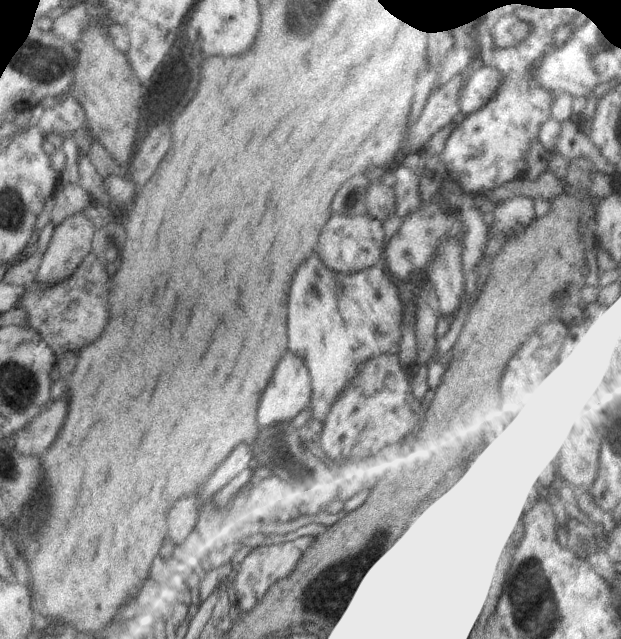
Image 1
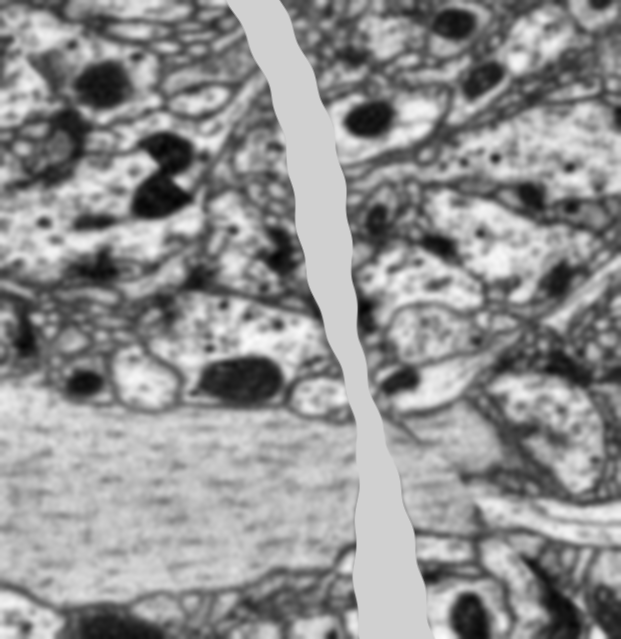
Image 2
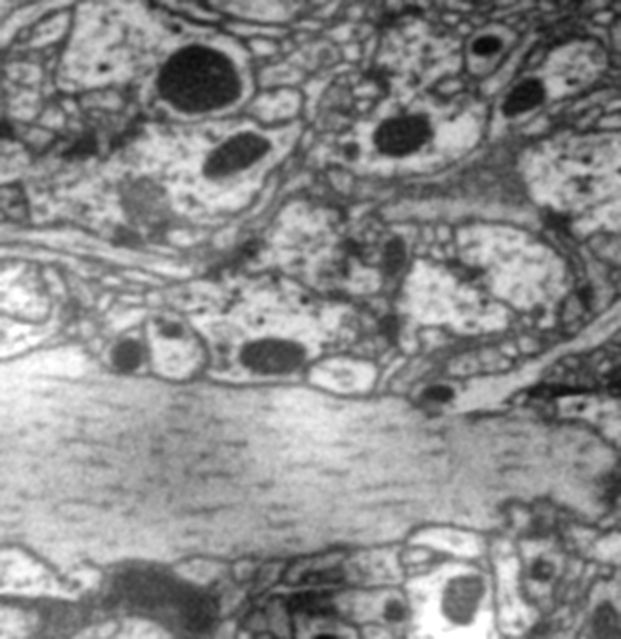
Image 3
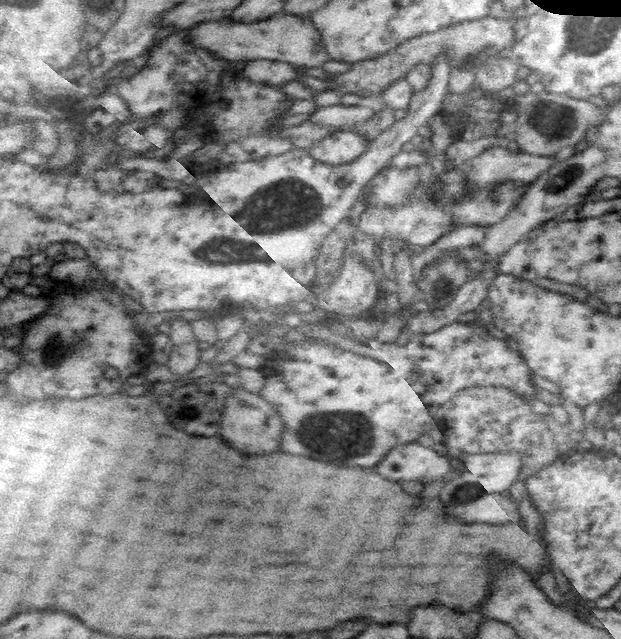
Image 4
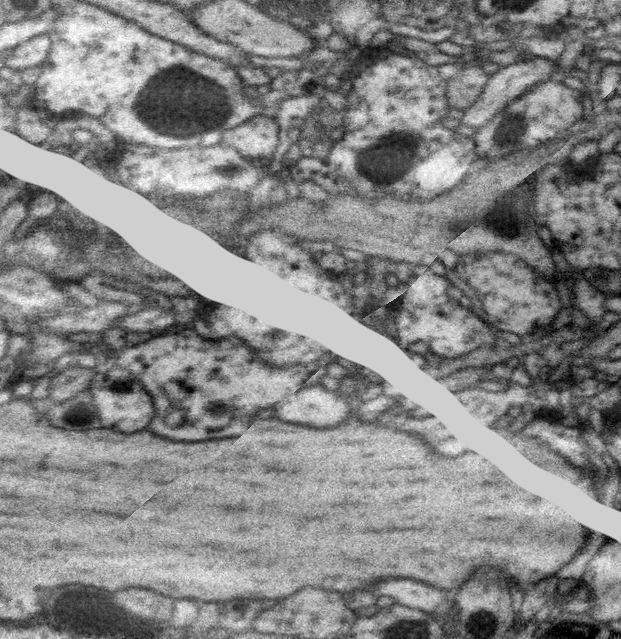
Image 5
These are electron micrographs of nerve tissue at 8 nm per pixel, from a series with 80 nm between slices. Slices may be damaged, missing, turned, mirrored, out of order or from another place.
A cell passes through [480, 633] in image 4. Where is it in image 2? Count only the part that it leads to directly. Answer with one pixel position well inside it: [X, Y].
[502, 560]

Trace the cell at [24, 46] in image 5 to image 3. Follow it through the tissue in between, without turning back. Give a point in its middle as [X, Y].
[51, 31]

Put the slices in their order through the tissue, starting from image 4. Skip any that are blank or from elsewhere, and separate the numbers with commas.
4, 2, 3, 5, 1

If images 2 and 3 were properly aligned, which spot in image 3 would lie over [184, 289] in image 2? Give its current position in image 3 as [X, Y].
[231, 262]

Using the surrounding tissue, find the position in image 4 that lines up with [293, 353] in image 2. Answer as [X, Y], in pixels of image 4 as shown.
[387, 413]

